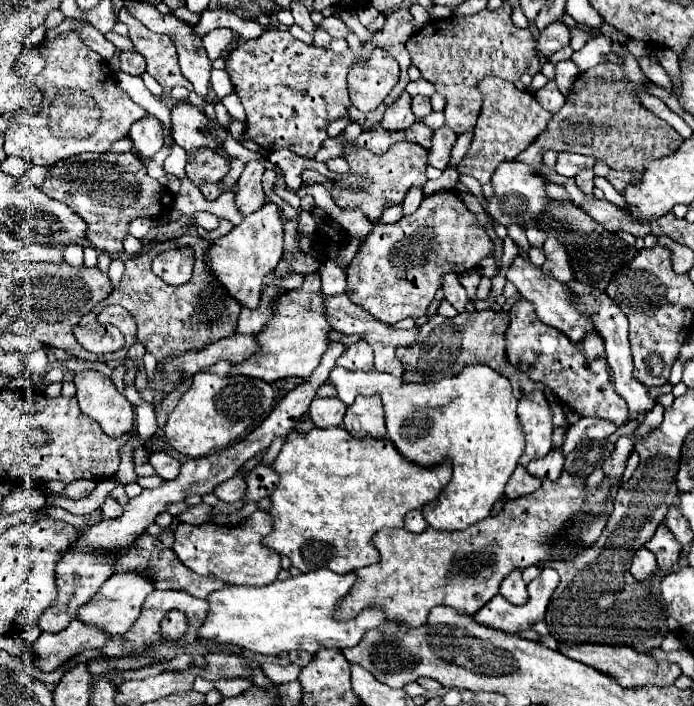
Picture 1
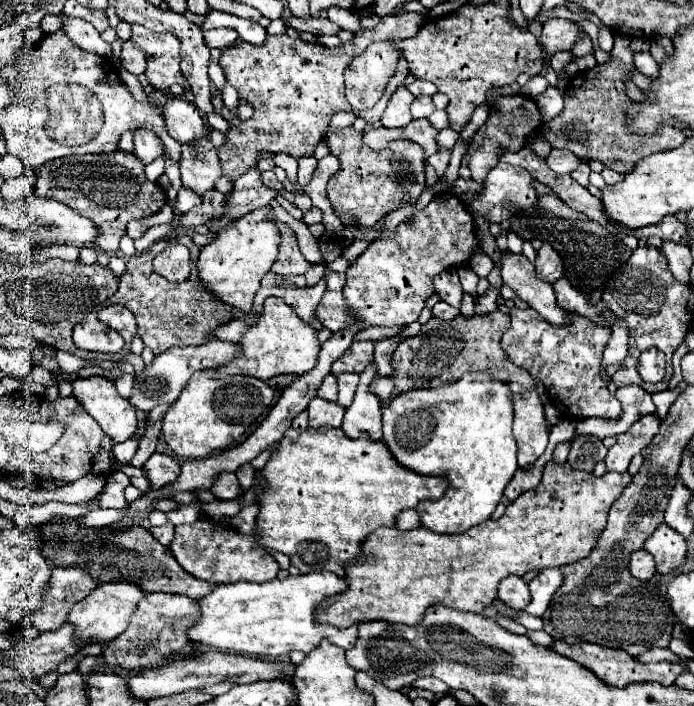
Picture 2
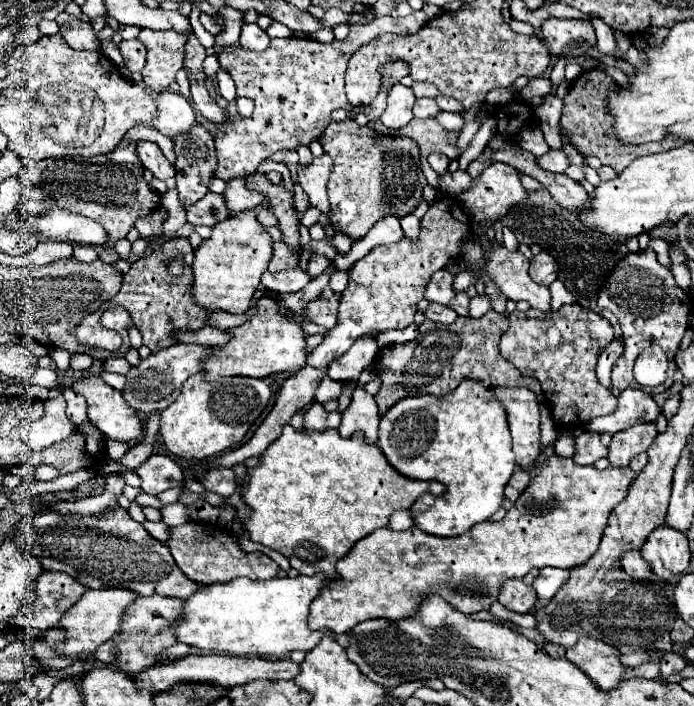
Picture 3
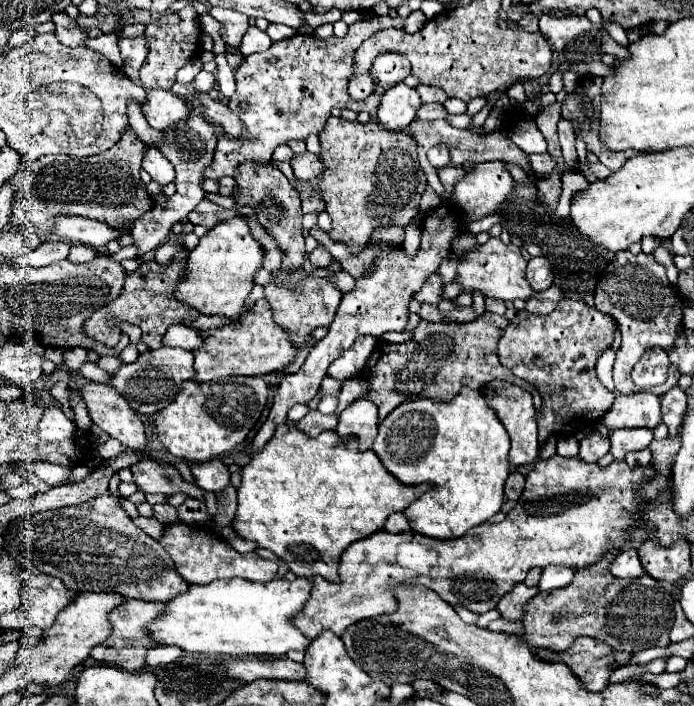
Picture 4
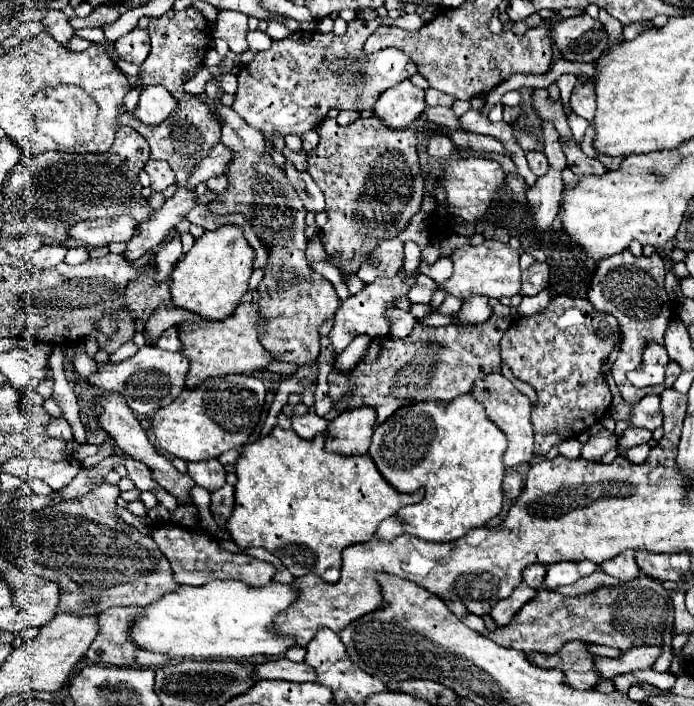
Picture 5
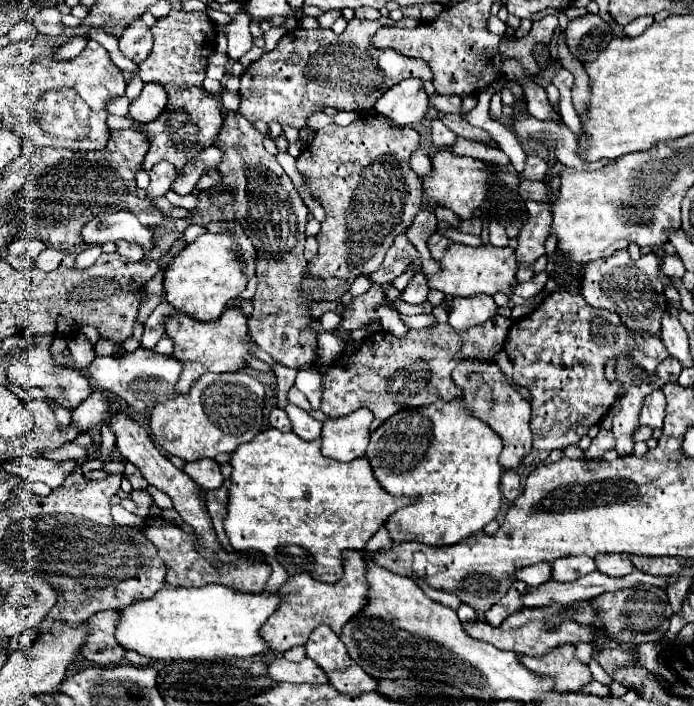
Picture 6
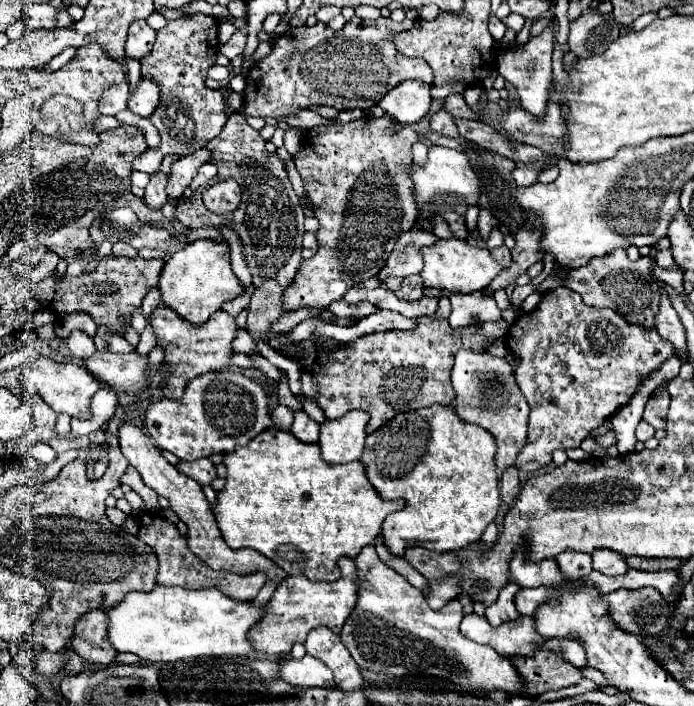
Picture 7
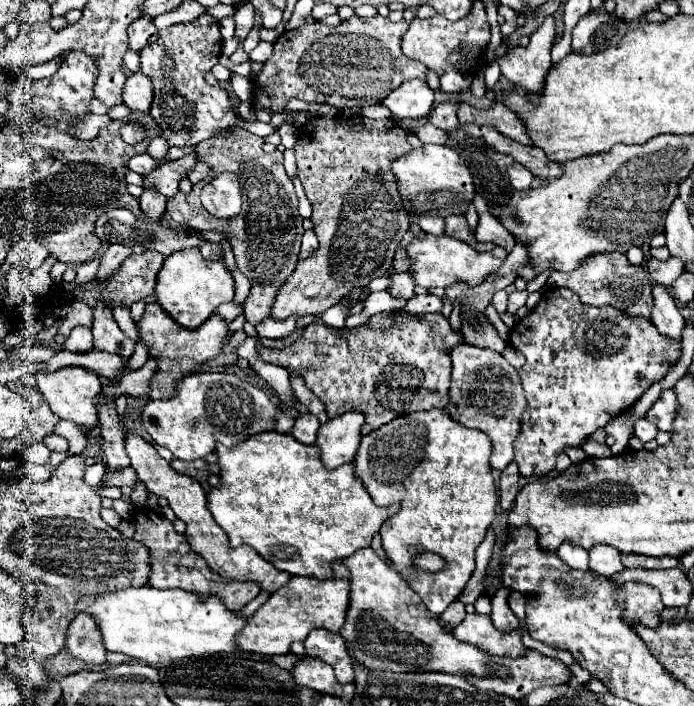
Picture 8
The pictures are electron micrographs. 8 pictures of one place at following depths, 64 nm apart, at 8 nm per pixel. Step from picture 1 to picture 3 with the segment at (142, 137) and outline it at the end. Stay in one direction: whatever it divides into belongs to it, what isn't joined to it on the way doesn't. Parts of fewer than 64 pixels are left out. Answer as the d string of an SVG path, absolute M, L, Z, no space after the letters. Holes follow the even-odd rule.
M138 142L138 154L140 154L140 162L146 170L150 170L154 174L154 178L158 180L168 180L174 176L174 168L172 164L166 160L166 156L162 154L162 150L152 144L152 142Z

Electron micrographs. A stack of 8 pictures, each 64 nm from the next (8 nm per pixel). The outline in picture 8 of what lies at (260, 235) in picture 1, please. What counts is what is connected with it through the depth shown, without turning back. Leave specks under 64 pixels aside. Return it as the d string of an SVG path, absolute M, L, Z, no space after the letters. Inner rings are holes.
M180 250L174 252L164 260L164 266L160 268L156 276L156 300L164 308L164 312L176 320L180 326L192 330L204 324L214 310L224 304L232 302L234 298L234 278L224 268L224 262L208 262L200 256L200 250Z

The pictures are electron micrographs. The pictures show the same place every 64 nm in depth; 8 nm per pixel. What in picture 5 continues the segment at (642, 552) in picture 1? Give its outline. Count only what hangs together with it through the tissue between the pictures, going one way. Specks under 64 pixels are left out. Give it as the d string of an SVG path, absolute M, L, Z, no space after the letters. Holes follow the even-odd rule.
M624 550L618 556L614 556L612 560L604 560L604 564L598 564L598 566L602 572L606 572L614 578L620 578L622 582L628 582L628 580L634 580L640 576L640 570L634 562L634 550Z

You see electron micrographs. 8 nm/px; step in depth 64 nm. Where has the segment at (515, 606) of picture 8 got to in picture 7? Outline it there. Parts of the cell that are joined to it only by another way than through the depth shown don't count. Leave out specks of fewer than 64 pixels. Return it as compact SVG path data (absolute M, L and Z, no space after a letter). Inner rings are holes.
M524 588L524 590L520 590L520 592L516 594L518 614L520 614L520 616L532 616L534 610L538 608L538 604L540 604L544 598L548 598L548 596L556 594L556 592L560 592L560 590L558 590L558 588Z

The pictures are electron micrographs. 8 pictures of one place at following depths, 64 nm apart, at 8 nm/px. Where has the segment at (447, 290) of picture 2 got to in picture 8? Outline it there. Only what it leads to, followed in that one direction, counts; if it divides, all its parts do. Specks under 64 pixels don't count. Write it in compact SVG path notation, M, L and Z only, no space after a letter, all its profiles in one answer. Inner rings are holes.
M392 272L390 280L392 282L390 282L390 286L386 290L394 298L404 298L404 300L414 298L414 286L416 286L416 282L414 282L412 274L408 274L408 272Z

